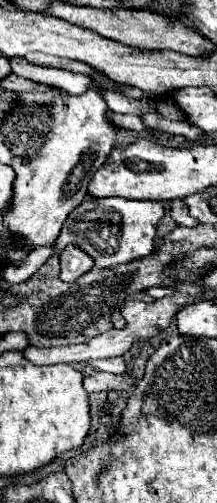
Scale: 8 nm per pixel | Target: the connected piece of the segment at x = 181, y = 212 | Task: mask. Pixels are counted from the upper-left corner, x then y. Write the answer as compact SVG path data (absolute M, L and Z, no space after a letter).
M174 200L172 206L170 206L170 216L174 218L176 224L180 226L196 226L198 222L188 214L188 208L186 208L186 202L184 200Z

